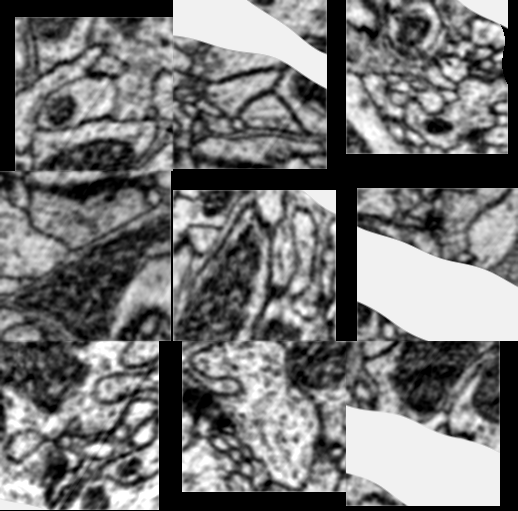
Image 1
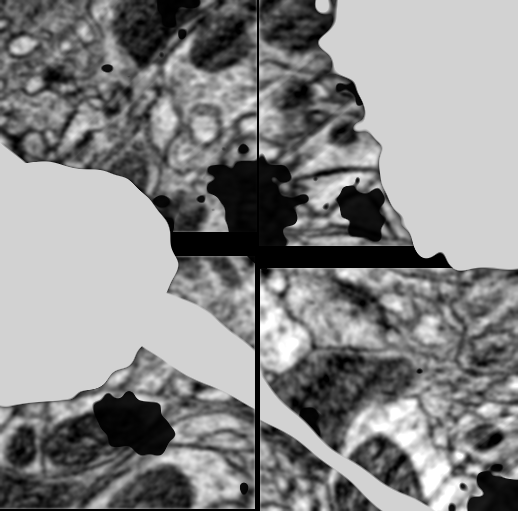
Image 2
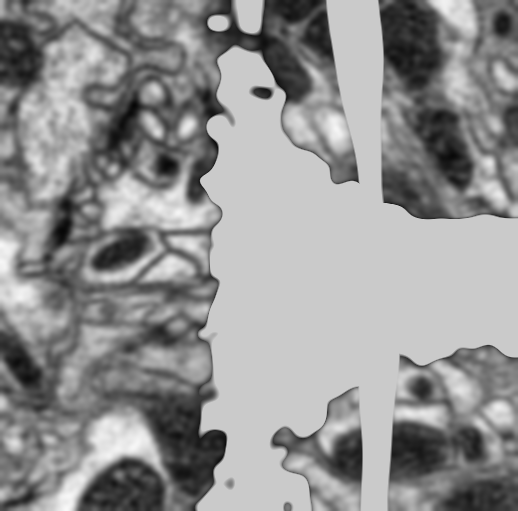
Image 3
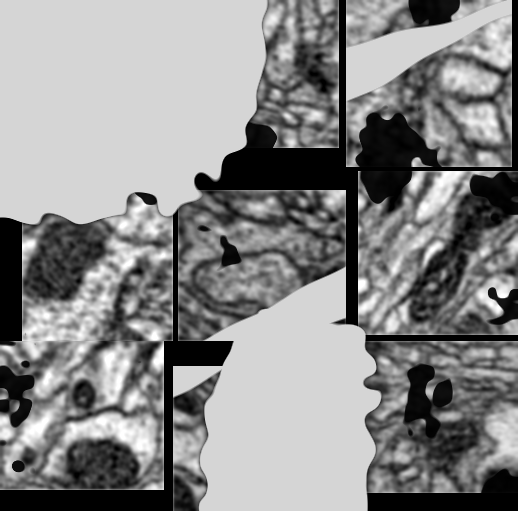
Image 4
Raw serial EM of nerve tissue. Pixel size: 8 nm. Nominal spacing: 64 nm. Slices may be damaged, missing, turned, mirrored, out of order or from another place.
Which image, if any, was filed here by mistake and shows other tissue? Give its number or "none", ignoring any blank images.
none

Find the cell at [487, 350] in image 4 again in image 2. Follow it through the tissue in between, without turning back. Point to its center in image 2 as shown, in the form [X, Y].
[403, 307]

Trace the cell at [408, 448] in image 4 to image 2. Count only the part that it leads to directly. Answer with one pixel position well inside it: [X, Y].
[226, 441]

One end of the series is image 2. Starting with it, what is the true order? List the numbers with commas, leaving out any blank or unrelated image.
2, 1, 3, 4

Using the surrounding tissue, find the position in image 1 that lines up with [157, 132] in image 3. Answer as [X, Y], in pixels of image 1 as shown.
[140, 438]

